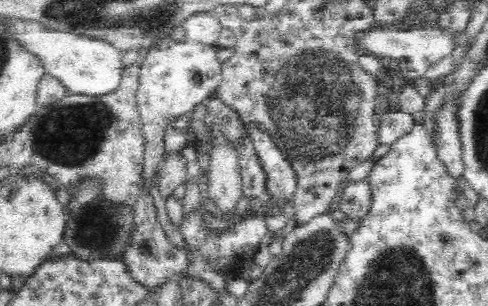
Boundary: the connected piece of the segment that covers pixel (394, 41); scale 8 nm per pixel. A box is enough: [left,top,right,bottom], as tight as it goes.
[349,24,457,114]

